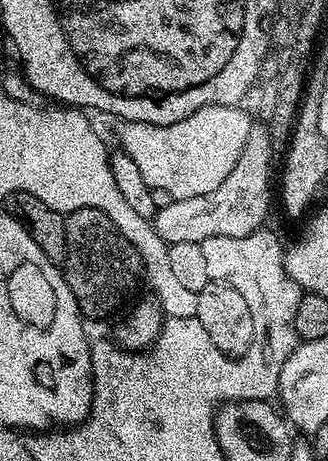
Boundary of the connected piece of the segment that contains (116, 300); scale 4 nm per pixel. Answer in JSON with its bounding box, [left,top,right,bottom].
[65,208,143,318]

